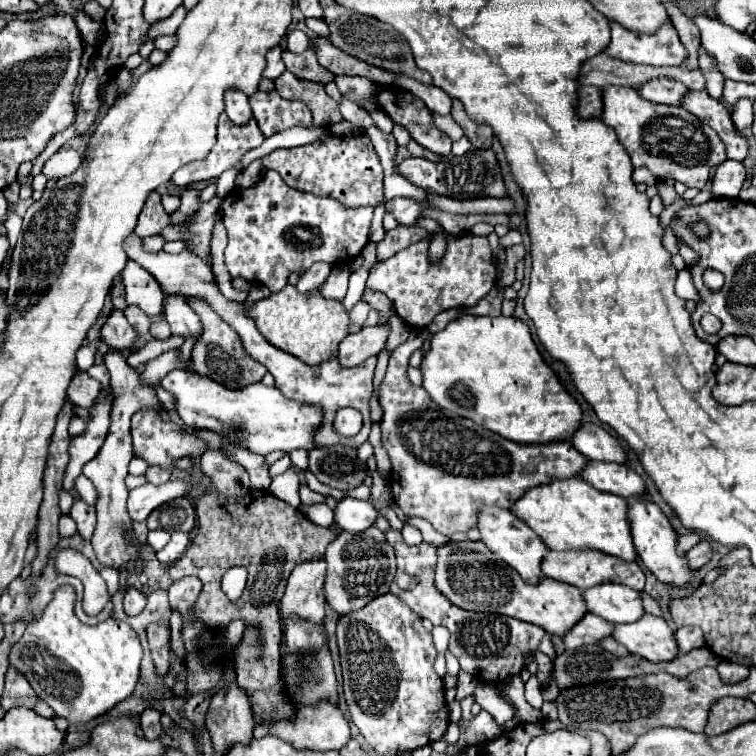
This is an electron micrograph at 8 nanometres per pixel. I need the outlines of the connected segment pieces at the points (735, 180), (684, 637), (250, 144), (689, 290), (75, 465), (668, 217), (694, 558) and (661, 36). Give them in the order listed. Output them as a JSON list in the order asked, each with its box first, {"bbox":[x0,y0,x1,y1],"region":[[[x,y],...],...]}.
[{"bbox":[713,160,747,198],"region":[[[725,160],[717,166],[713,176],[713,196],[715,198],[737,198],[739,190],[747,178],[743,162]]]},{"bbox":[675,626,705,654],"region":[[[683,626],[683,628],[679,628],[675,632],[675,638],[677,638],[677,644],[679,644],[679,654],[687,654],[693,648],[705,646],[703,632],[697,626]]]},{"bbox":[173,114,265,186],"region":[[[221,114],[219,116],[219,126],[217,126],[217,144],[213,146],[213,150],[209,152],[207,158],[203,158],[201,162],[193,162],[193,164],[187,164],[185,168],[179,168],[175,174],[173,174],[173,182],[177,186],[189,186],[193,182],[199,182],[199,180],[215,180],[219,178],[227,168],[233,168],[241,162],[243,154],[247,154],[249,150],[253,150],[255,146],[259,146],[261,142],[265,140],[265,136],[261,136],[261,130],[257,126],[257,122],[251,118],[249,126],[233,126],[231,120],[227,118],[227,114]]]},{"bbox":[675,268,697,302],"region":[[[687,268],[679,272],[675,292],[677,292],[677,296],[683,298],[683,300],[693,300],[693,302],[697,302],[697,290],[695,290],[695,286],[693,286],[693,282],[691,282],[691,274],[689,274]]]},{"bbox":[63,394,111,490],"region":[[[101,394],[97,406],[91,410],[91,420],[89,420],[85,432],[71,438],[69,464],[67,464],[65,476],[63,476],[65,490],[73,488],[73,480],[81,474],[83,464],[89,462],[99,452],[99,448],[109,432],[109,410],[111,410],[111,400],[105,400]]]},{"bbox":[659,198,687,228],"region":[[[679,198],[679,200],[675,200],[675,202],[673,202],[669,208],[665,208],[665,210],[661,212],[661,216],[659,216],[661,226],[663,226],[663,228],[667,228],[667,226],[669,226],[669,222],[673,220],[673,216],[675,216],[675,214],[677,214],[677,212],[679,212],[679,210],[685,206],[685,204],[687,204],[687,202],[685,202],[683,198]]]},{"bbox":[685,540,711,568],"region":[[[701,540],[699,544],[695,544],[687,554],[685,554],[687,562],[689,562],[689,568],[701,568],[703,564],[709,562],[711,558],[711,548],[705,540]]]},{"bbox":[603,20,687,66],"region":[[[667,20],[653,36],[641,36],[621,28],[617,22],[611,22],[611,42],[603,52],[633,64],[679,66],[687,52],[675,32],[677,30],[671,20]]]}]

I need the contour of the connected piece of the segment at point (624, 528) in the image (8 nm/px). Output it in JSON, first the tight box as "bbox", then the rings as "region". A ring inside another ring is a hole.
{"bbox":[509,478,637,560],"region":[[[571,478],[553,480],[549,484],[529,488],[529,492],[525,492],[521,500],[513,502],[513,508],[509,510],[519,520],[525,520],[525,524],[537,536],[541,536],[541,540],[551,550],[595,548],[623,560],[635,560],[637,552],[629,534],[625,508],[627,508],[625,500],[609,496],[609,492],[601,492],[591,484],[583,482],[581,478]]]}

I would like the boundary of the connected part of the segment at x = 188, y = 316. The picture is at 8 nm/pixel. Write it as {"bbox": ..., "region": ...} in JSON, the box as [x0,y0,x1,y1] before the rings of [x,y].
{"bbox":[163,294,201,338],"region":[[[165,294],[163,300],[165,306],[165,316],[171,326],[173,336],[183,336],[183,338],[199,338],[201,334],[201,322],[197,320],[197,314],[189,308],[185,298],[181,294]]]}

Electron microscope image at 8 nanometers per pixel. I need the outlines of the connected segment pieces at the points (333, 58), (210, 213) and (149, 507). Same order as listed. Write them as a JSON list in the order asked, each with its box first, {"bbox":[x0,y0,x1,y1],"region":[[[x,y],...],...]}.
[{"bbox":[309,36,397,86],"region":[[[317,36],[309,40],[309,46],[315,50],[315,56],[323,68],[337,74],[347,76],[365,76],[377,84],[389,84],[393,86],[397,82],[397,76],[393,72],[385,72],[381,68],[373,68],[371,64],[365,64],[363,60],[357,60],[355,56],[349,56],[341,50],[337,50],[325,36]]]},{"bbox":[161,196,221,262],"region":[[[215,196],[209,202],[203,202],[197,216],[189,220],[185,226],[167,226],[161,236],[165,240],[185,240],[189,248],[203,260],[211,262],[211,236],[213,236],[213,226],[219,216],[221,208],[221,198]]]},{"bbox":[127,480,191,522],"region":[[[169,480],[163,486],[153,486],[153,484],[143,484],[135,490],[129,492],[129,500],[127,500],[127,510],[129,516],[135,522],[143,522],[147,520],[147,516],[161,504],[185,496],[191,490],[191,482],[187,480]]]}]

